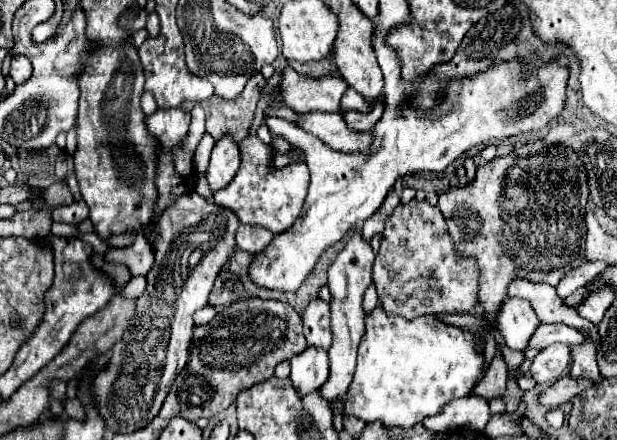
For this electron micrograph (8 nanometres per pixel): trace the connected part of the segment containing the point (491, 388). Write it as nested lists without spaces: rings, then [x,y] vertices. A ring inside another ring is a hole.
[[[496,351],[496,357],[492,359],[484,379],[474,387],[474,395],[476,397],[482,397],[486,401],[492,401],[496,397],[502,397],[504,395],[504,383],[508,381],[508,371],[506,371],[506,363],[500,355],[500,351]]]

